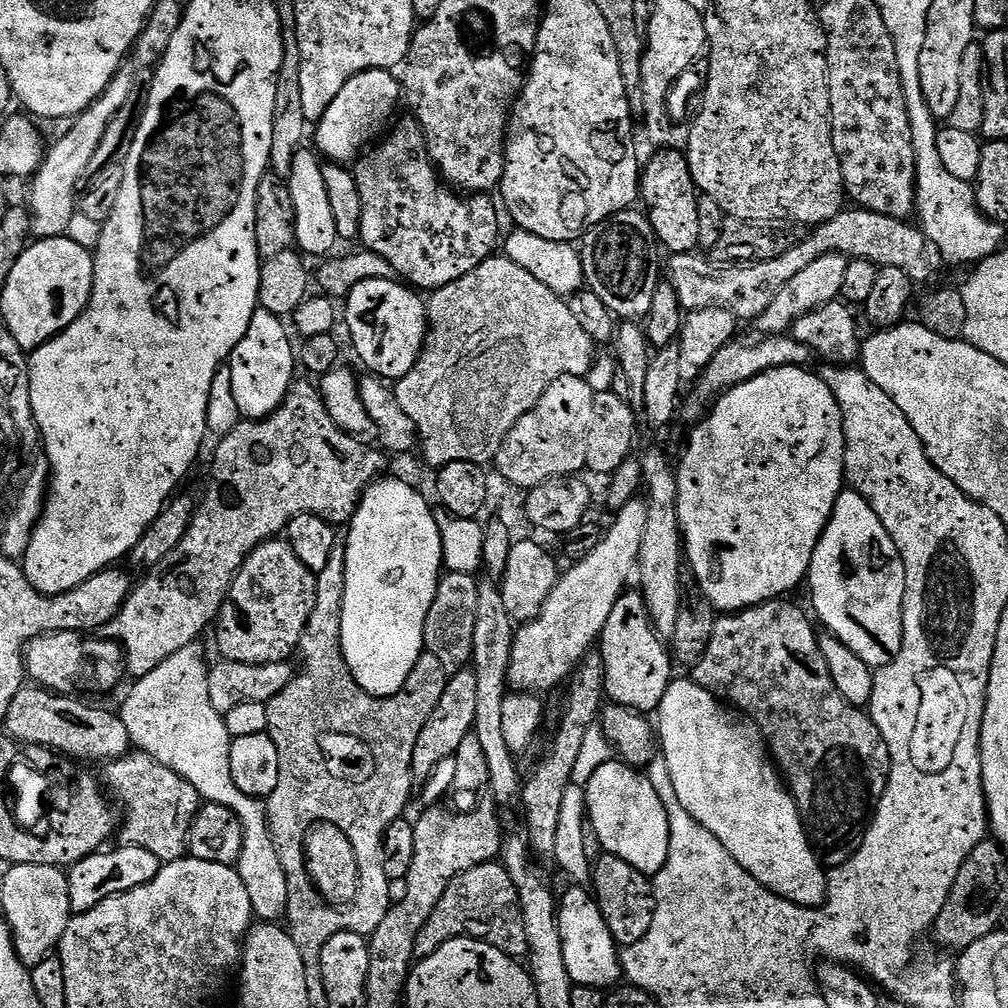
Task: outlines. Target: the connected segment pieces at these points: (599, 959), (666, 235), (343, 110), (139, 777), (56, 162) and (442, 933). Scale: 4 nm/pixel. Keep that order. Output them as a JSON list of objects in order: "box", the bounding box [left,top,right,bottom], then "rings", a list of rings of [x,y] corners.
[{"box":[557,886,622,990],"rings":[[[572,886],[572,889],[565,896],[561,895],[558,900],[557,916],[562,934],[562,958],[566,962],[566,974],[570,974],[573,985],[581,984],[608,990],[621,983],[619,980],[622,980],[622,956],[615,938],[610,934],[610,926],[606,926],[606,918],[595,895],[585,888]]]},{"box":[640,148,700,255],"rings":[[[678,148],[659,149],[650,164],[644,166],[640,177],[640,198],[645,202],[644,206],[647,218],[651,223],[657,238],[657,243],[669,251],[671,255],[678,253],[693,252],[699,247],[699,221],[698,221],[698,200],[700,197],[699,189],[690,174],[687,155]]]},{"box":[315,68,402,162],"rings":[[[371,68],[354,74],[354,78],[347,80],[342,90],[338,90],[334,102],[326,106],[326,114],[322,114],[322,118],[315,125],[315,147],[319,155],[332,162],[355,161],[389,127],[388,119],[391,118],[396,103],[401,103],[401,100],[402,84],[395,71]]]},{"box":[107,750,202,862],"rings":[[[139,750],[129,751],[121,760],[111,761],[107,768],[107,787],[121,796],[128,810],[128,821],[122,824],[123,843],[150,850],[161,862],[185,859],[189,855],[188,835],[194,814],[202,807],[200,792],[172,768],[162,766],[150,758],[150,754]]]},{"box":[30,66,136,238],"rings":[[[128,66],[121,67],[116,77],[106,86],[106,90],[99,100],[81,112],[79,116],[72,120],[70,130],[66,130],[64,136],[57,136],[51,141],[52,149],[44,156],[44,161],[40,164],[40,169],[31,177],[32,180],[32,204],[30,211],[32,214],[32,235],[36,238],[45,236],[65,235],[70,226],[70,218],[78,210],[78,191],[76,187],[80,184],[83,176],[89,175],[88,167],[90,158],[98,154],[98,146],[102,146],[102,138],[106,138],[106,130],[110,122],[126,106],[126,102],[134,94],[136,80],[132,77],[132,72]]]},{"box":[416,863,527,958],"rings":[[[503,863],[474,866],[474,870],[466,870],[450,882],[446,894],[442,894],[442,902],[438,902],[434,914],[430,914],[426,926],[418,934],[416,956],[423,958],[434,954],[434,950],[459,936],[486,942],[513,958],[527,957],[526,922],[522,918],[518,890]]]}]

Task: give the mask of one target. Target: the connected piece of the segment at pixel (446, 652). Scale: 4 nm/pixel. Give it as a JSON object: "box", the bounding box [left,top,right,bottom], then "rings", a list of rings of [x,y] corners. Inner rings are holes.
{"box":[424,571,478,672],"rings":[[[445,571],[434,594],[434,606],[426,614],[424,647],[434,654],[447,672],[462,672],[469,667],[474,650],[474,621],[478,619],[478,580],[473,574]]]}

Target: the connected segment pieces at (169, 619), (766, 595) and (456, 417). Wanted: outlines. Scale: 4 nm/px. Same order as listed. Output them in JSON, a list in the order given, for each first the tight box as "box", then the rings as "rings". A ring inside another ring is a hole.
[{"box":[102,379,385,678],"rings":[[[297,379],[293,383],[292,389],[286,394],[284,401],[278,406],[278,410],[270,413],[265,420],[241,419],[239,426],[234,430],[230,430],[230,434],[219,437],[217,444],[220,445],[217,446],[216,457],[212,460],[212,481],[208,484],[208,493],[205,494],[204,501],[201,504],[199,501],[198,507],[193,511],[192,521],[188,523],[188,529],[182,538],[182,542],[178,542],[178,546],[163,562],[150,569],[147,575],[145,575],[148,577],[141,584],[139,581],[133,587],[132,592],[126,598],[126,602],[121,606],[120,613],[102,629],[103,635],[122,649],[124,664],[126,665],[126,672],[129,677],[139,678],[150,674],[150,670],[154,670],[162,662],[166,662],[166,658],[170,658],[170,654],[178,654],[178,650],[193,647],[197,643],[195,640],[208,627],[208,631],[213,627],[214,621],[220,615],[221,608],[224,607],[224,600],[228,597],[228,591],[238,574],[238,570],[244,565],[246,558],[259,544],[265,544],[267,540],[279,537],[287,529],[288,523],[298,514],[314,514],[333,526],[347,525],[351,521],[352,515],[355,514],[356,507],[360,504],[360,499],[364,497],[365,490],[371,484],[376,483],[378,478],[385,475],[385,453],[383,451],[380,451],[381,453],[375,452],[374,449],[367,448],[363,444],[365,441],[361,437],[353,436],[350,432],[343,432],[334,420],[330,418],[330,414],[320,398],[319,387],[311,379],[308,380]]]},{"box":[676,368,845,613],"rings":[[[771,368],[768,372],[750,378],[737,388],[729,388],[711,405],[712,413],[697,426],[688,440],[688,449],[684,452],[676,468],[678,482],[678,522],[680,533],[684,536],[684,555],[687,567],[692,567],[696,580],[700,583],[699,595],[705,596],[716,607],[717,613],[742,612],[765,604],[767,600],[787,597],[796,587],[803,585],[808,578],[810,562],[814,550],[822,538],[824,528],[832,517],[836,499],[845,487],[844,479],[844,427],[840,407],[832,394],[832,388],[815,371],[803,368]]]},{"box":[394,254,598,470],"rings":[[[493,254],[489,260],[482,261],[474,270],[470,270],[470,274],[450,282],[450,286],[435,289],[429,296],[432,297],[427,297],[426,300],[424,349],[420,351],[418,362],[414,362],[414,370],[410,370],[410,374],[395,381],[394,391],[398,403],[402,405],[402,410],[406,410],[406,418],[410,418],[410,422],[414,422],[419,451],[424,451],[424,460],[428,464],[433,464],[433,469],[439,470],[452,462],[491,465],[495,461],[506,434],[510,434],[510,430],[514,430],[516,423],[526,414],[530,414],[530,410],[534,410],[534,406],[538,406],[542,394],[546,394],[546,390],[555,380],[563,376],[587,377],[589,375],[588,371],[592,368],[592,355],[598,351],[597,345],[590,338],[590,334],[586,334],[586,330],[582,330],[582,326],[578,326],[578,318],[573,317],[565,297],[550,290],[550,286],[542,286],[542,282],[538,282],[538,278],[534,278],[534,274],[530,274],[530,270],[518,266],[518,262],[514,262],[509,256],[503,254]]]}]

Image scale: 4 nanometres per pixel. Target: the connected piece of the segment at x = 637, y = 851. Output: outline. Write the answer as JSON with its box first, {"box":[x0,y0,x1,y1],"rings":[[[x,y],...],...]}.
{"box":[586,758,670,878],"rings":[[[613,758],[606,763],[590,778],[586,787],[587,819],[590,821],[591,831],[600,839],[600,847],[607,855],[622,858],[622,862],[630,862],[634,870],[643,876],[652,878],[666,866],[666,858],[670,850],[670,824],[668,819],[668,805],[665,797],[660,797],[660,792],[644,777],[645,773],[639,768],[625,764]]]}

